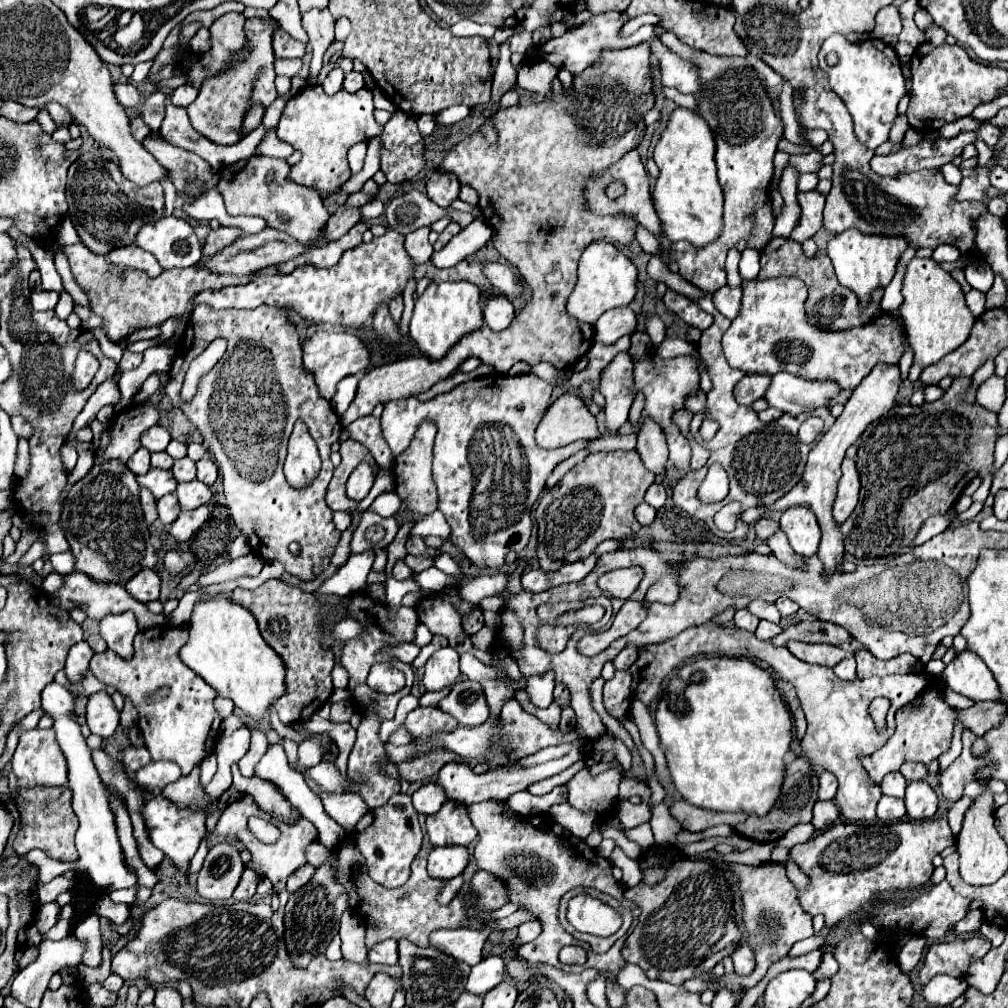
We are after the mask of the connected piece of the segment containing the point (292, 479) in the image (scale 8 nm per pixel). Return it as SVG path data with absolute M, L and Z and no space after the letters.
M302 423L294 425L294 431L288 441L288 457L284 463L284 475L292 487L306 487L312 479L316 479L320 471L320 455L316 443L312 441L308 429Z

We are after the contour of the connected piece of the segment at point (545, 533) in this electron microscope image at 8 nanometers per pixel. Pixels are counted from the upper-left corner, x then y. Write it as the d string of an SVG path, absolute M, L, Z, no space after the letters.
M636 451L590 453L572 467L558 485L548 489L538 507L538 563L544 571L556 571L566 561L588 557L598 543L606 539L622 539L640 529L634 507L644 501L646 487L656 475L648 471Z

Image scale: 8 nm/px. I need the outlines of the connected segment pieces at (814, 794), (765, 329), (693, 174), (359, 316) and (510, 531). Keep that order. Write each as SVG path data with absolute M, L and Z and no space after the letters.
M800 755L786 767L782 791L772 807L772 811L766 817L750 815L744 823L738 823L734 829L738 835L756 841L756 843L768 843L768 841L778 841L788 829L792 829L798 823L808 823L812 819L812 807L818 801L818 775L810 769L808 761Z
M796 277L744 281L742 307L722 337L724 357L730 363L730 367L740 369L744 373L772 375L778 371L786 371L802 379L832 379L842 389L854 389L878 363L898 365L904 353L904 343L902 343L904 327L892 313L880 313L878 317L874 317L872 321L856 329L852 327L848 331L820 331L818 327L812 327L812 323L808 323L804 303L806 303L806 287L804 287L804 281Z
M678 107L672 113L668 129L662 133L654 149L654 161L660 173L652 191L654 209L662 221L662 233L672 243L688 241L694 247L706 247L720 235L720 229L724 225L724 195L716 177L714 151L714 135L706 121L694 111Z
M388 227L382 237L374 237L370 243L362 243L356 249L350 249L342 255L342 259L330 269L316 269L316 267L296 267L290 275L262 275L256 277L252 283L244 287L226 287L222 291L202 291L194 297L194 305L206 303L212 309L256 309L260 305L274 305L274 307L288 307L294 309L300 317L316 321L316 323L332 323L342 325L346 329L364 327L372 321L372 315L378 305L390 303L390 299L404 291L410 277L416 281L424 275L430 277L434 283L442 281L470 281L478 285L484 295L482 301L488 299L488 289L492 289L490 281L482 273L484 263L478 261L460 261L450 269L438 269L432 261L414 267L412 259L404 249L404 235Z
M490 373L466 381L426 403L398 399L384 403L380 417L382 433L390 451L400 455L410 445L418 425L432 419L438 427L434 443L434 481L438 485L438 509L450 525L450 541L478 567L502 567L508 551L520 553L530 539L530 511L552 469L584 449L588 441L548 451L536 445L534 429L544 417L552 385L534 373L502 375Z

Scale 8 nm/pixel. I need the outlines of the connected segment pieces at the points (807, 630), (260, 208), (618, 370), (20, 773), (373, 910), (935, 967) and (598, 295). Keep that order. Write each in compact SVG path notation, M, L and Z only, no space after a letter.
M808 619L808 621L798 621L786 631L782 631L776 639L770 643L776 647L786 647L788 641L802 641L802 643L830 643L846 653L856 653L860 649L868 649L866 645L858 643L850 633L834 623L824 623L818 619Z
M252 155L234 165L228 165L220 171L218 191L224 197L226 211L230 215L256 215L264 217L268 227L274 227L282 233L288 233L304 245L314 245L322 239L322 231L330 219L328 209L322 203L322 197L302 185L296 185L288 179L290 165L284 159L270 159Z
M618 353L612 363L604 369L600 377L600 393L606 397L606 427L614 435L628 419L628 411L634 399L630 391L632 385L632 361L630 355Z
M32 729L24 731L20 735L16 753L12 757L12 771L18 777L18 785L22 787L60 787L68 783L68 765L64 759L64 753L60 751L60 745L56 743L56 733L52 729Z
M344 839L336 849L334 863L336 863L336 877L346 887L346 893L350 895L350 909L354 913L358 913L360 917L366 917L368 921L376 923L376 927L368 927L368 931L366 931L366 947L368 949L378 941L402 939L402 937L412 941L418 947L428 947L428 935L432 931L444 929L444 927L456 929L456 927L460 927L460 923L464 919L468 919L468 917L472 919L472 911L460 895L456 895L448 907L442 907L436 901L436 895L440 893L444 881L428 875L426 859L414 859L410 879L408 879L408 883L404 883L404 887L386 889L386 887L374 883L366 875L366 869L356 871L356 863L362 863L362 855L354 845L356 845L354 841Z
M978 935L954 943L932 945L920 969L920 983L926 985L934 975L940 973L950 977L964 977L968 973L970 963L982 959L988 951L990 951L990 943Z
M594 241L586 247L578 261L578 281L568 297L566 311L578 321L586 321L594 325L602 313L614 307L628 305L634 299L636 293L636 267L634 263L618 251L612 243L606 241Z

